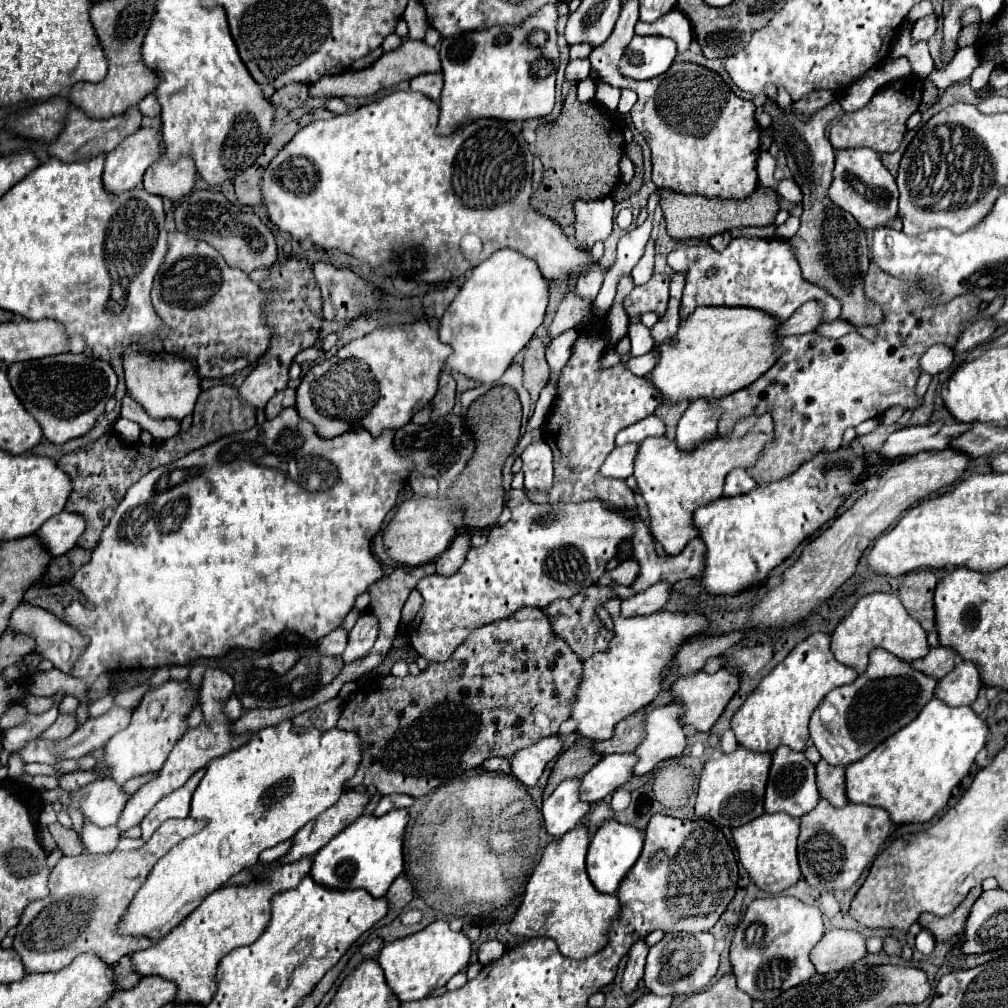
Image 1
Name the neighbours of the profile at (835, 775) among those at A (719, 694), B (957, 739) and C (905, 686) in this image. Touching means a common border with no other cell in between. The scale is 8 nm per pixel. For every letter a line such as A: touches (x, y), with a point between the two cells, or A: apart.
A: apart
B: touches (844, 784)
C: touches (831, 763)

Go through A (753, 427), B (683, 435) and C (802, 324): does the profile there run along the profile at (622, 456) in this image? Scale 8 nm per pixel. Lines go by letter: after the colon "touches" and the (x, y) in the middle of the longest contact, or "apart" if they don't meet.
A: touches (634, 459)
B: apart
C: apart

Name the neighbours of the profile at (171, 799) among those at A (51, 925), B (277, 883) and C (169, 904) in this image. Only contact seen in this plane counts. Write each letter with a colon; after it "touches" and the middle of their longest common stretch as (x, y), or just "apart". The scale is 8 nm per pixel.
A: touches (168, 820)
B: apart
C: touches (194, 792)

